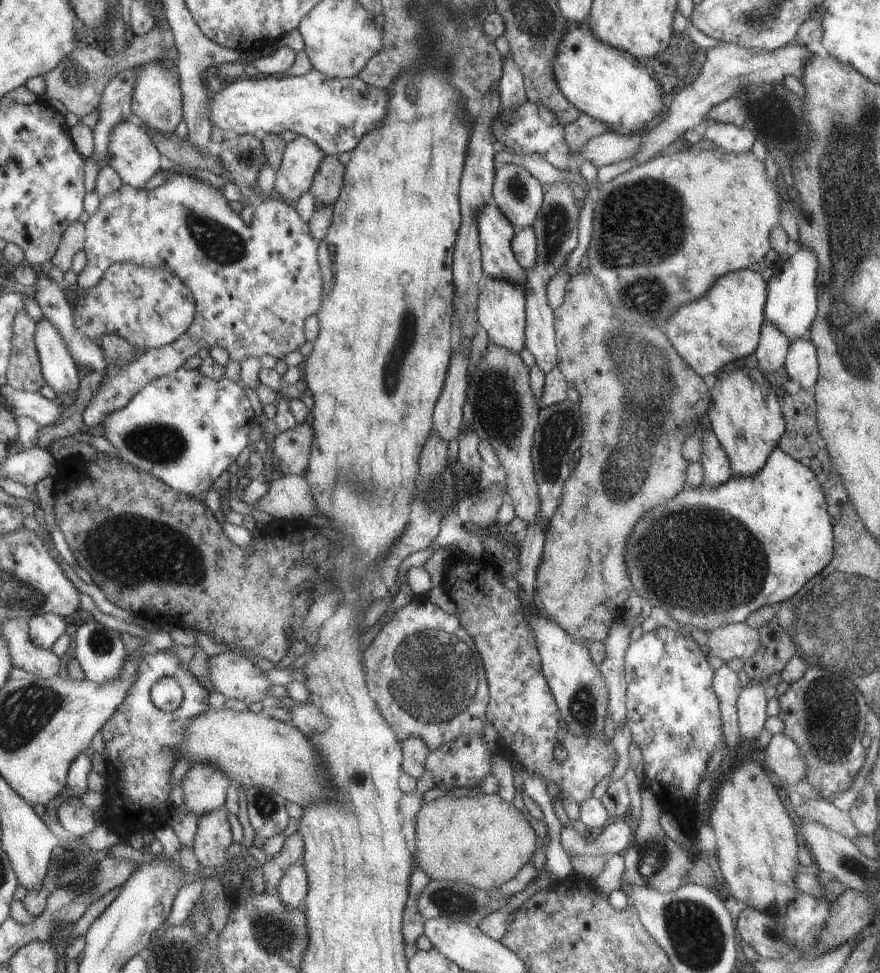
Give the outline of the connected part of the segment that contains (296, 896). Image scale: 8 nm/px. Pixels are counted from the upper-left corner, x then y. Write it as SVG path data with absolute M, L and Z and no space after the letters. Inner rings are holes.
M295 862L283 869L275 888L278 897L287 910L294 909L307 892L307 877L301 862Z

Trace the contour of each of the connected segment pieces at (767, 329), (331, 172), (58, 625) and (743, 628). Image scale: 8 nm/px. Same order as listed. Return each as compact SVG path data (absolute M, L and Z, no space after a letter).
M769 321L763 324L758 349L754 350L759 368L769 374L777 370L784 363L789 344L788 338L776 326Z
M336 155L322 158L309 188L314 196L315 208L317 205L334 204L342 187L343 173L344 165L336 159Z
M55 613L40 614L30 618L32 641L42 649L50 649L63 634L72 628L65 622L65 617Z
M744 622L719 626L707 635L709 654L725 662L732 658L747 660L760 645L758 631Z

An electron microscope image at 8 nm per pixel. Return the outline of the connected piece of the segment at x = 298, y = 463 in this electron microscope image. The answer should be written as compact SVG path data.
M309 421L293 425L277 433L272 446L271 462L282 475L303 475L308 465L313 436Z

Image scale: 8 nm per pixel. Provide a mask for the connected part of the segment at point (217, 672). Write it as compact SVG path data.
M227 650L209 657L207 666L210 668L210 680L213 683L213 691L222 694L225 699L235 698L235 700L242 700L247 705L251 702L262 702L270 689L271 685L263 670L254 663L252 664L251 658L245 656L245 654Z

